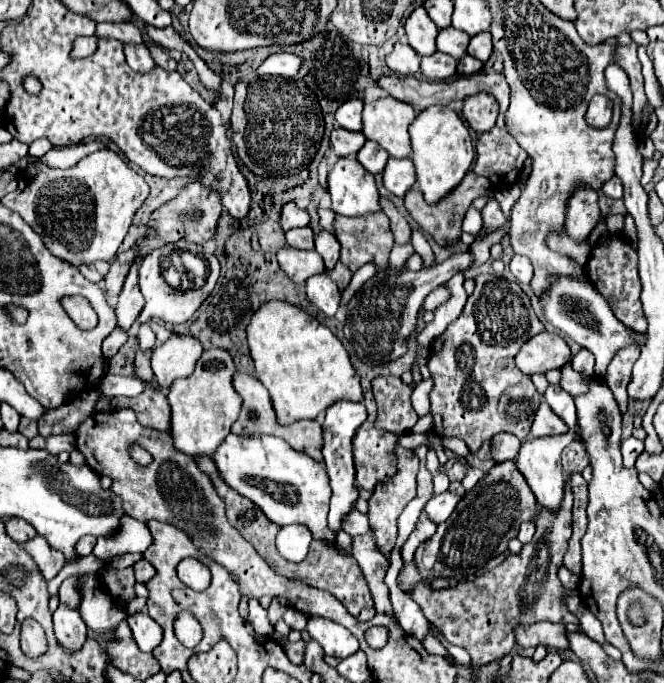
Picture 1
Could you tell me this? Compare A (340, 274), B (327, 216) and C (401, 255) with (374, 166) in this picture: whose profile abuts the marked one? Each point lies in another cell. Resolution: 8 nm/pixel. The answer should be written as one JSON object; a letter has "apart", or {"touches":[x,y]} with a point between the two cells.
{"A":"apart","B":"apart","C":"apart"}

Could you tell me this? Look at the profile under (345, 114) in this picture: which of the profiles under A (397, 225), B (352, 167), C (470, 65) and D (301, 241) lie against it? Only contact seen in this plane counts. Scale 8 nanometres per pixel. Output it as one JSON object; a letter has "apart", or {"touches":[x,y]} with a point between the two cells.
{"A":"apart","B":"apart","C":"apart","D":"apart"}

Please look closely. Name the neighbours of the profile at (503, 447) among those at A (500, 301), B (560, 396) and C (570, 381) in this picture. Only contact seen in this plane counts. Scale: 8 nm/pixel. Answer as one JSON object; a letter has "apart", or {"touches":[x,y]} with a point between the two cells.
{"A":{"touches":[508,433]},"B":"apart","C":"apart"}

